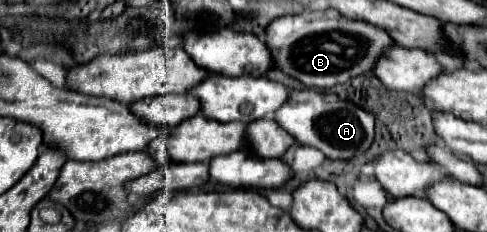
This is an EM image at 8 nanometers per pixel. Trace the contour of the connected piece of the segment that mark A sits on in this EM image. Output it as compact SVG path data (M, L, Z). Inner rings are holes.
M293 90L285 108L275 112L275 120L295 136L297 142L321 150L329 160L351 160L363 156L373 144L373 114L355 106L353 102L341 100L337 94L317 90Z

